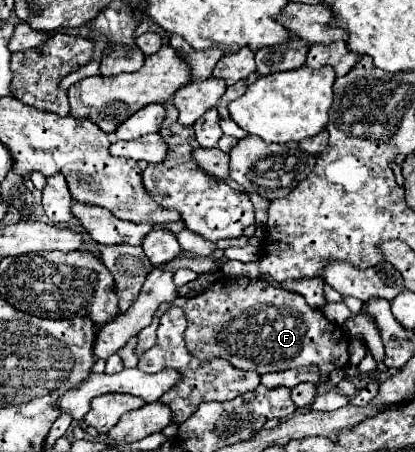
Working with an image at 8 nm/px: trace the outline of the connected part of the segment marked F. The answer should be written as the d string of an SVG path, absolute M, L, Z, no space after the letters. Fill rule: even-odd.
M247 277L215 281L197 297L177 297L171 303L161 303L159 311L153 317L153 323L137 335L137 355L155 345L159 317L169 307L183 309L187 317L185 345L197 359L211 361L215 357L223 357L233 367L255 371L259 375L315 365L321 371L321 379L315 383L316 386L325 385L333 369L343 369L349 363L347 341L341 327L329 323L321 311L311 309L305 299L301 299L301 295L271 287L261 279Z

